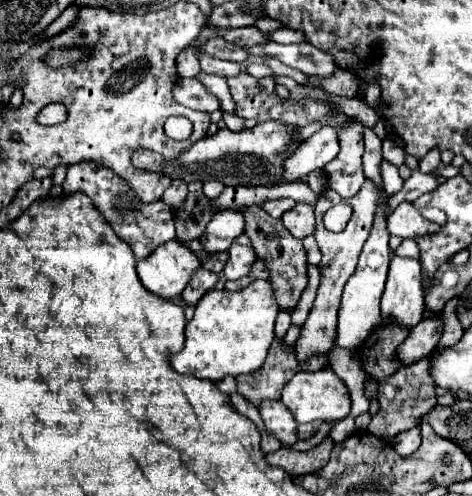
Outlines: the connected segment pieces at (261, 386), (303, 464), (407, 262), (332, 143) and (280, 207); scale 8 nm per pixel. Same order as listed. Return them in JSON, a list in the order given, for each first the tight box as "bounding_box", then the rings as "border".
[{"bounding_box":[236,340,320,408],"border":[[[274,340],[270,352],[268,352],[268,358],[266,362],[262,364],[260,372],[258,374],[244,374],[244,376],[236,376],[236,384],[238,384],[238,392],[250,402],[254,404],[256,408],[260,408],[260,402],[270,398],[270,400],[280,400],[280,394],[282,394],[282,388],[284,384],[300,370],[318,370],[320,368],[320,356],[308,360],[308,364],[300,364],[296,360],[296,352],[294,352],[294,346],[284,346],[282,340]]]},{"bounding_box":[266,438,332,476],"border":[[[324,438],[316,448],[308,452],[296,452],[292,448],[280,448],[278,452],[270,452],[266,456],[270,466],[284,468],[290,476],[302,476],[302,474],[314,474],[320,468],[328,464],[330,452],[332,452],[332,438]]]},{"bounding_box":[380,238,424,330],"border":[[[414,238],[402,240],[402,244],[396,250],[398,256],[408,256],[408,258],[392,258],[390,270],[388,270],[388,280],[386,288],[382,294],[380,310],[382,310],[382,320],[396,320],[402,328],[412,330],[422,318],[424,318],[424,290],[422,290],[422,278],[420,278],[420,250]]]},{"bounding_box":[282,126,338,184],"border":[[[330,126],[320,128],[308,140],[304,140],[290,158],[282,162],[284,182],[292,184],[304,180],[310,172],[320,170],[326,162],[334,160],[338,154],[338,138],[336,130]]]},{"bounding_box":[262,198,296,220],"border":[[[282,198],[282,200],[274,200],[274,202],[266,202],[262,208],[264,208],[272,218],[278,218],[278,220],[280,220],[280,216],[284,216],[284,212],[288,212],[288,208],[294,208],[294,206],[296,206],[294,200]]]}]

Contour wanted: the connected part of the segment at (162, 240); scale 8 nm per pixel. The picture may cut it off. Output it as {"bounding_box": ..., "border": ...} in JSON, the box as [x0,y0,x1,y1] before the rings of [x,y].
{"bounding_box":[62,162,176,260],"border":[[[80,162],[68,168],[66,180],[62,182],[62,194],[70,196],[72,192],[84,192],[88,198],[94,200],[98,212],[106,218],[106,222],[112,226],[112,230],[132,248],[136,260],[142,260],[144,256],[150,256],[160,244],[166,244],[168,240],[176,238],[174,222],[172,222],[172,210],[162,202],[156,200],[152,204],[144,204],[142,200],[136,200],[128,184],[110,172],[110,168],[96,166],[92,162]]]}

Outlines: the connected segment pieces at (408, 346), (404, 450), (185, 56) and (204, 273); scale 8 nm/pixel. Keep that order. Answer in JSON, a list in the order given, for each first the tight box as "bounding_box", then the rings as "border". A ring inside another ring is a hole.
[{"bounding_box":[396,318,440,366],"border":[[[424,318],[400,344],[400,348],[396,350],[396,360],[400,362],[400,366],[414,364],[416,360],[428,356],[438,344],[438,340],[440,340],[440,318]]]},{"bounding_box":[392,428,420,456],"border":[[[412,428],[408,432],[400,432],[394,436],[392,440],[392,448],[400,454],[400,456],[408,456],[414,454],[420,446],[420,428]]]},{"bounding_box":[176,46,200,76],"border":[[[188,46],[178,54],[176,60],[176,68],[178,68],[178,76],[196,76],[196,72],[200,72],[200,64],[198,64],[198,50]]]},{"bounding_box":[182,268,218,306],"border":[[[200,268],[200,270],[192,276],[190,284],[188,284],[188,286],[184,288],[184,292],[182,292],[184,304],[186,304],[186,306],[196,306],[198,300],[200,300],[208,290],[212,290],[212,288],[216,286],[216,282],[218,282],[218,274],[206,270],[206,268]]]}]

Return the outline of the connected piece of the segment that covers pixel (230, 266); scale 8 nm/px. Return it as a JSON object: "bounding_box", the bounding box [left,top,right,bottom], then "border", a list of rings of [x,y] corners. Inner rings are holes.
{"bounding_box":[224,244,256,280],"border":[[[232,244],[232,248],[228,250],[228,260],[224,264],[224,276],[228,280],[238,280],[250,272],[254,262],[256,262],[256,254],[252,252],[252,246]]]}

